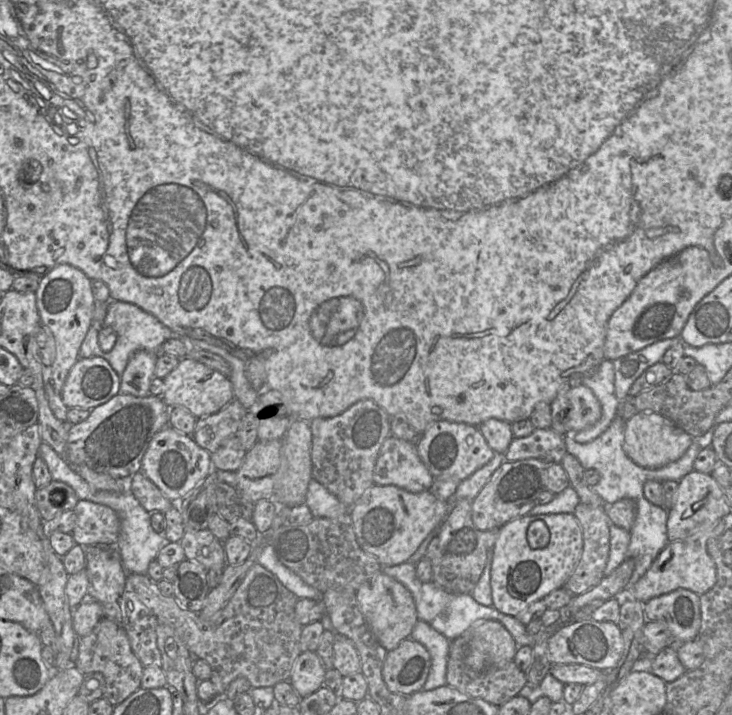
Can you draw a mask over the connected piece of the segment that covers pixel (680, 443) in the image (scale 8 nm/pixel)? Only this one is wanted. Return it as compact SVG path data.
M638 412L625 423L623 450L637 465L659 469L680 459L694 440L670 419L655 412Z

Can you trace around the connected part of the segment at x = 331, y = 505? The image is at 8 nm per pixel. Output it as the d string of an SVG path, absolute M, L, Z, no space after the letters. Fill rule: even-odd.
M314 478L309 482L305 504L309 507L314 517L320 518L335 518L349 513L351 508L344 505Z

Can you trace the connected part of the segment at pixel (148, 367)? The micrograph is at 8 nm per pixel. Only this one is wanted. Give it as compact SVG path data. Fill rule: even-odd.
M145 350L136 351L128 360L121 375L119 394L130 394L137 397L150 395L149 388L155 377L155 364L160 353Z

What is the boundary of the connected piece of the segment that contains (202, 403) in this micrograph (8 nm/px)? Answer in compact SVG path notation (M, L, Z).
M180 359L163 382L163 401L168 406L187 408L197 419L216 413L234 398L233 385L228 377L194 359Z

